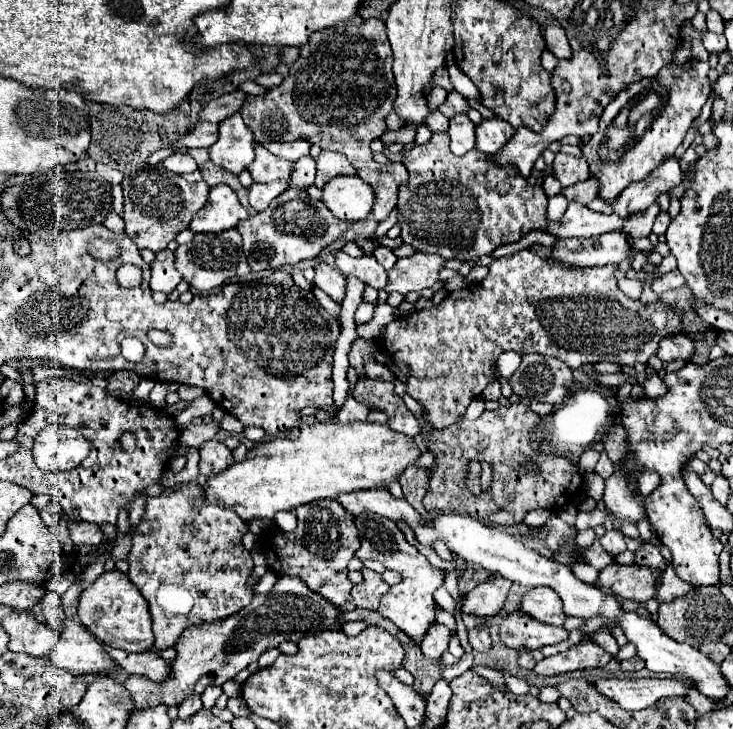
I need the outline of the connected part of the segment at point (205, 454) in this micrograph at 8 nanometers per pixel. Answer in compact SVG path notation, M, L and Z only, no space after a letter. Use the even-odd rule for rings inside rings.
M206 441L200 447L200 473L204 477L216 475L220 471L224 471L230 463L234 463L232 459L232 451L228 451L228 447L220 441Z

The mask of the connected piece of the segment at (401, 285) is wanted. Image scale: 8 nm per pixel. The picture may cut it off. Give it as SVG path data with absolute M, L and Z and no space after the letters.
M414 253L410 257L402 257L388 271L388 289L386 293L402 293L422 291L424 287L432 287L434 283L442 283L438 271L444 267L446 259L430 253Z

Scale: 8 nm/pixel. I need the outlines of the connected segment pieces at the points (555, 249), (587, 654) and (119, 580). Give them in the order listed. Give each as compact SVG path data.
M602 233L600 237L570 237L558 239L552 245L548 259L560 261L572 267L604 267L608 263L620 263L628 257L632 247L624 233Z
M590 641L590 643L578 643L564 653L538 661L532 671L538 675L562 675L588 667L604 667L610 659L612 655L608 655L604 649L600 649Z
M120 571L102 573L80 595L78 617L92 631L92 635L98 641L102 641L104 645L132 651L132 653L148 651L154 645L152 617L148 611L148 601L142 597L142 593L136 589L136 585L132 585L132 581Z

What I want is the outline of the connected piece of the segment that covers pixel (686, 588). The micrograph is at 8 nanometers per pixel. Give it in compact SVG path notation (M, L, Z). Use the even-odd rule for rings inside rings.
M668 563L668 569L666 569L664 575L656 581L656 601L658 603L664 603L664 601L674 601L678 597L684 597L686 593L690 593L692 589L696 589L696 585L692 583L686 583L682 581L676 573L672 563Z

